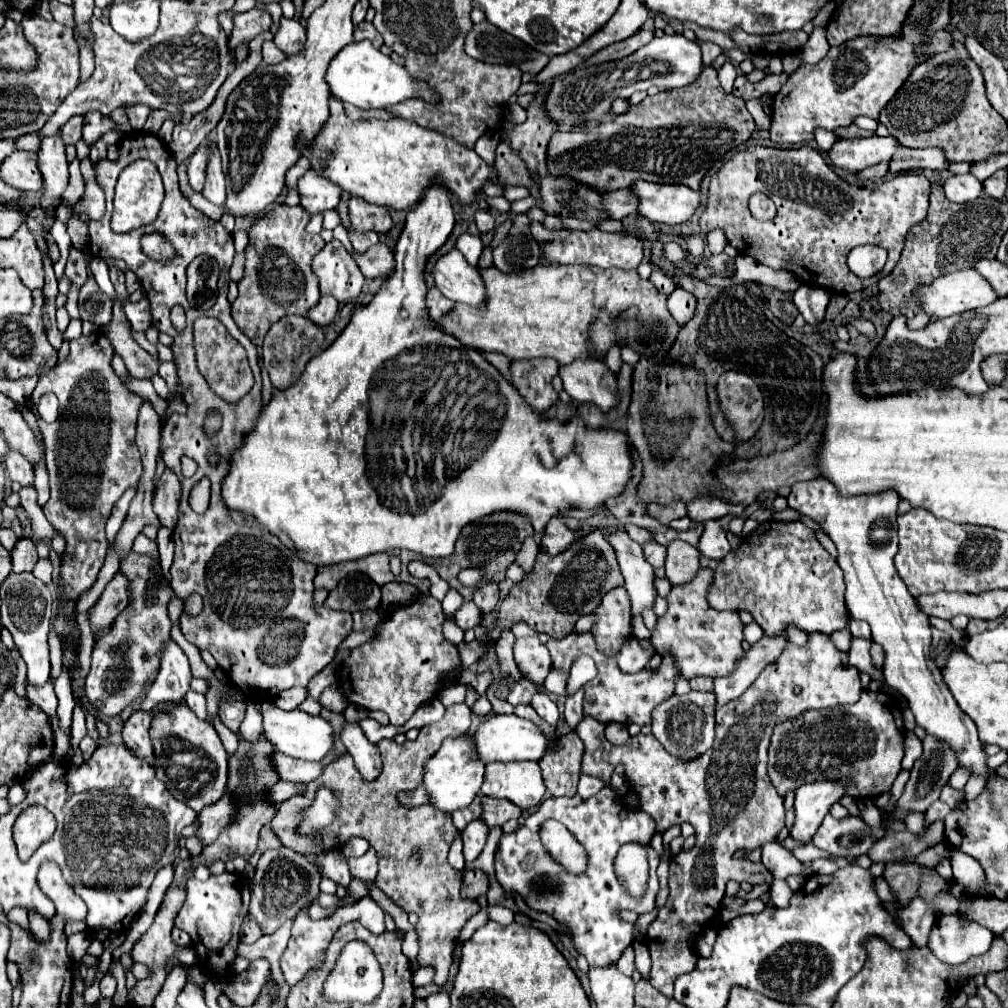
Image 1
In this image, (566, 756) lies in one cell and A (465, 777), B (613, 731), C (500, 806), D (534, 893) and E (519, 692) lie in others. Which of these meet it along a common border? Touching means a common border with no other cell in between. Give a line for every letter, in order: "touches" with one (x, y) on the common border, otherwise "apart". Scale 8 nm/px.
A: apart
B: apart
C: apart
D: touches (564, 796)
E: apart

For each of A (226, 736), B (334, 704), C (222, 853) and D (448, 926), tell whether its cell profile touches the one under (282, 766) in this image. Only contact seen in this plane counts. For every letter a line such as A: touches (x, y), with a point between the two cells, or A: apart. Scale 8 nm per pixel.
A: apart
B: apart
C: touches (273, 766)
D: touches (317, 777)

